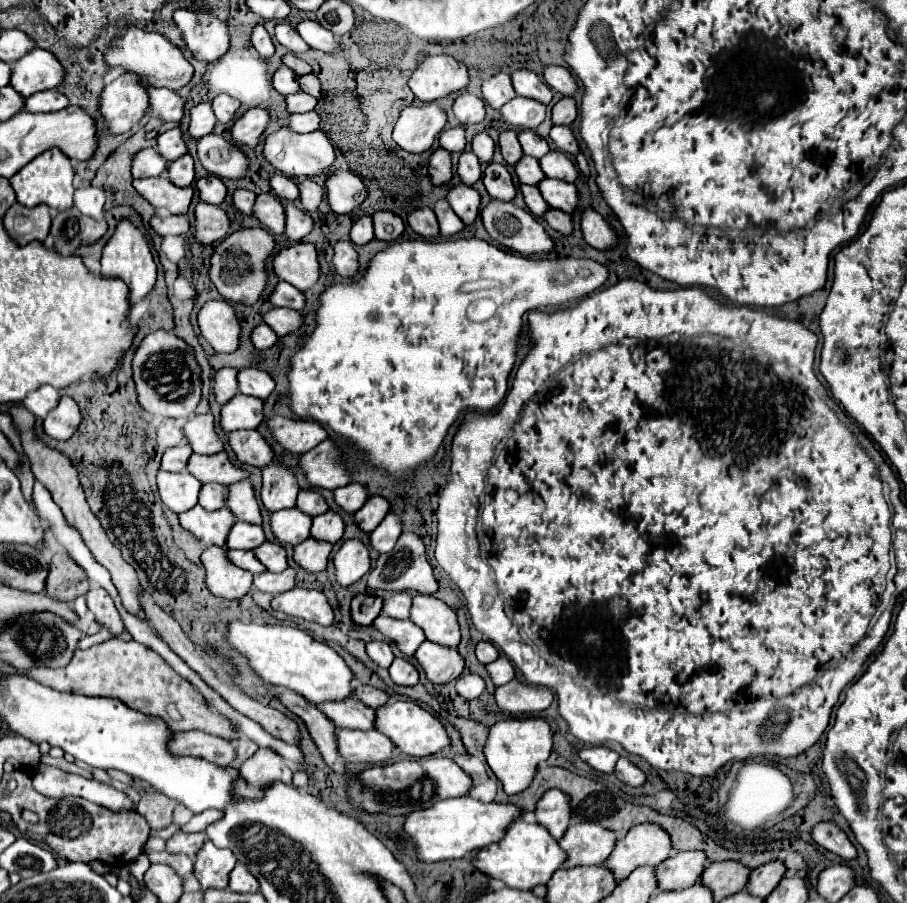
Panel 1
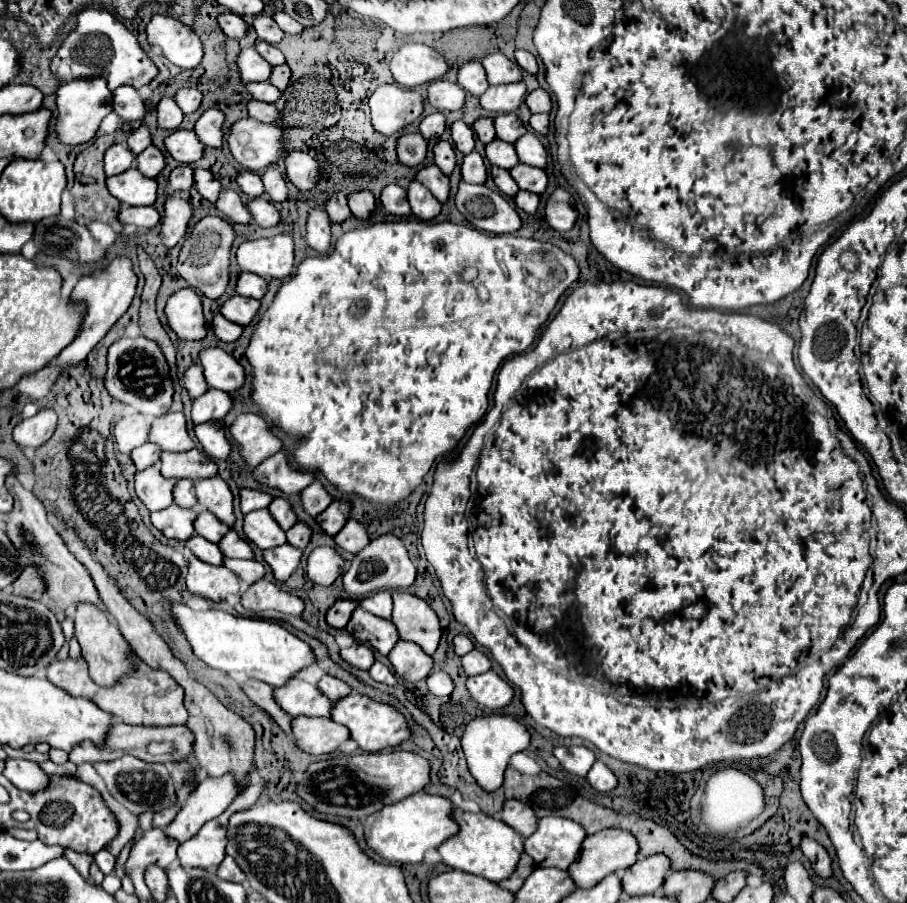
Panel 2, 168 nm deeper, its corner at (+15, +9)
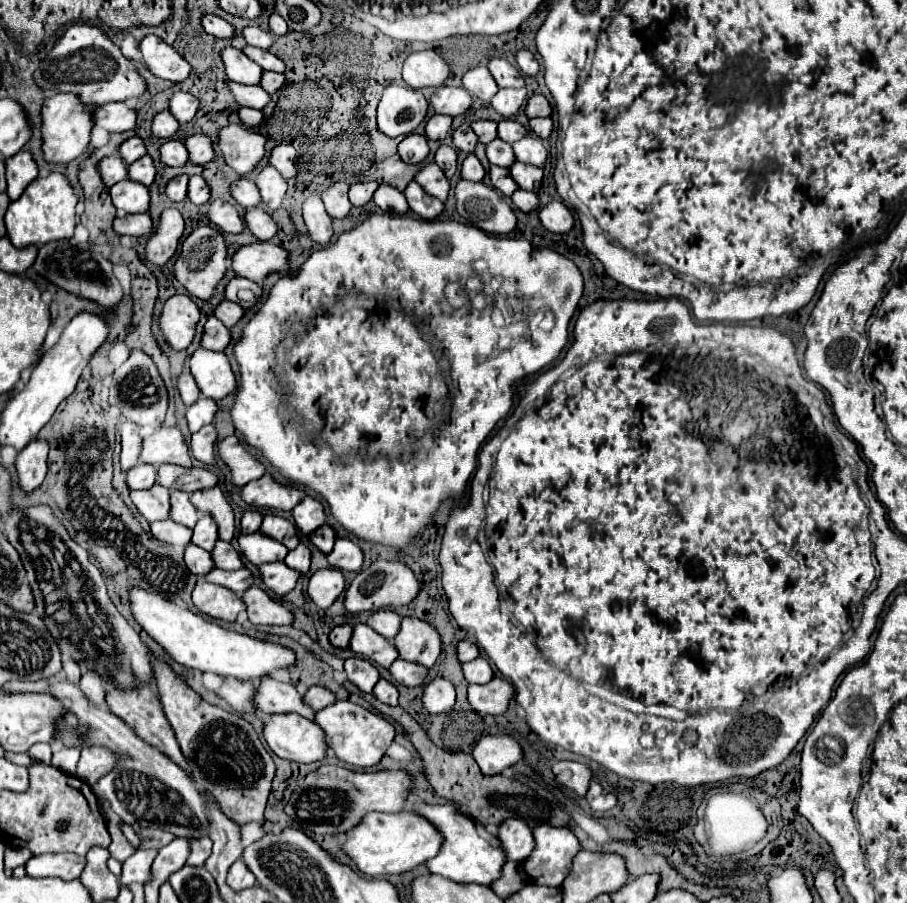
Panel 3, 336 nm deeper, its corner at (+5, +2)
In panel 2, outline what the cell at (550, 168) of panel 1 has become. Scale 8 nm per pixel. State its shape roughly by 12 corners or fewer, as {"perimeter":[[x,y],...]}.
{"perimeter":[[536,135],[516,143],[518,159],[532,167],[546,165],[546,151]]}

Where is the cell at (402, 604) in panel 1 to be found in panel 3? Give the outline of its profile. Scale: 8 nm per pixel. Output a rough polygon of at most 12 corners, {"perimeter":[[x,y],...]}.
{"perimeter":[[376,610],[368,626],[392,640],[402,618],[392,610]]}

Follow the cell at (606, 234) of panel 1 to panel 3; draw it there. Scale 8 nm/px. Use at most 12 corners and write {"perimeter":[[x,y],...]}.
{"perimeter":[[556,200],[540,210],[542,226],[556,234],[574,228],[570,208]]}

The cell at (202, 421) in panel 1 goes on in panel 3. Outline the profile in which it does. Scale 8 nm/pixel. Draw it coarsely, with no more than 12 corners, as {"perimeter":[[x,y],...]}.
{"perimeter":[[158,428],[144,438],[142,462],[192,466],[184,434]]}

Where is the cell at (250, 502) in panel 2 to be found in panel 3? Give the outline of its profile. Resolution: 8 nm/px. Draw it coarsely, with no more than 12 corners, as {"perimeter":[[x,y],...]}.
{"perimeter":[[246,510],[242,532],[256,532],[264,518],[258,510]]}

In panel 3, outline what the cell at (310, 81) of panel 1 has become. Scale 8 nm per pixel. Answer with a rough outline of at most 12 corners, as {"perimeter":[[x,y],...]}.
{"perimeter":[[264,72],[260,86],[276,94],[286,82],[284,74]]}

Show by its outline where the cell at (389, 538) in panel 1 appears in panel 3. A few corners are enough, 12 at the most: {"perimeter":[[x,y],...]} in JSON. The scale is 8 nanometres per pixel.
{"perimeter":[[338,538],[330,566],[358,572],[364,554],[354,540]]}

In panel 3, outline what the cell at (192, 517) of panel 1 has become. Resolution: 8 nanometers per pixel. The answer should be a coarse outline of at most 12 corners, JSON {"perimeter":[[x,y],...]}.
{"perimeter":[[152,522],[154,538],[188,546],[192,530],[178,522]]}

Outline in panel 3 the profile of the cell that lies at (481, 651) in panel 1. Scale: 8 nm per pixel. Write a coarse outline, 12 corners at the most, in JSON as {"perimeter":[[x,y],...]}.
{"perimeter":[[470,640],[458,642],[458,660],[478,658],[478,646]]}

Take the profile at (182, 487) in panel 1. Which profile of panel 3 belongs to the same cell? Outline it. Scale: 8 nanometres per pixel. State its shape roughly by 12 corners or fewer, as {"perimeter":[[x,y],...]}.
{"perimeter":[[154,484],[132,490],[132,502],[148,522],[170,516],[170,490]]}

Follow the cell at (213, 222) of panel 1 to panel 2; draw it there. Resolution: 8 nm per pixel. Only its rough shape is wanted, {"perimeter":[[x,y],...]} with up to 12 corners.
{"perimeter":[[168,197],[160,237],[174,247],[186,233],[192,205]]}

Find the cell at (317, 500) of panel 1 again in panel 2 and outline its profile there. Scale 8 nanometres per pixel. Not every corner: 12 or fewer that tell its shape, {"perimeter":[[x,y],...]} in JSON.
{"perimeter":[[282,497],[268,505],[284,531],[296,523],[290,503]]}

